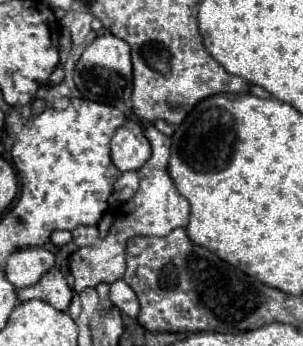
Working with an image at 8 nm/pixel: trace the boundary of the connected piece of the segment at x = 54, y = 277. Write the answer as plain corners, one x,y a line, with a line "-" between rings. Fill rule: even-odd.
51,268
43,274
43,278
39,282
35,282
33,286
25,286
17,292
17,300
19,302
27,302
31,298
39,298
49,302
53,308
57,310
65,310
73,298
73,290
69,288
67,280
61,276
61,272
57,268

